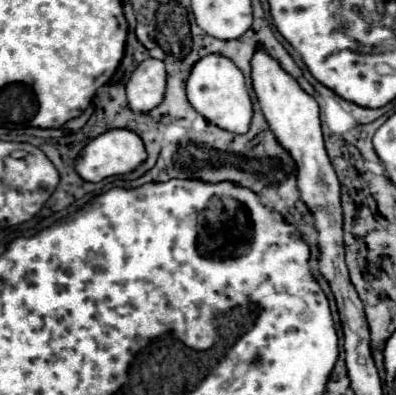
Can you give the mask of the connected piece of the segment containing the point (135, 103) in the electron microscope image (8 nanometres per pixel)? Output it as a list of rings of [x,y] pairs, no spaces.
[[[145,59],[127,81],[127,103],[135,113],[149,113],[165,95],[165,65],[159,59]]]

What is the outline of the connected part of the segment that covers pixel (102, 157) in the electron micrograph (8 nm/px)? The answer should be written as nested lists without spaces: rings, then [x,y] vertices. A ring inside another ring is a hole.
[[[111,129],[99,137],[95,137],[77,157],[75,169],[85,181],[101,181],[113,175],[127,175],[135,171],[145,161],[145,145],[141,137],[129,129]]]

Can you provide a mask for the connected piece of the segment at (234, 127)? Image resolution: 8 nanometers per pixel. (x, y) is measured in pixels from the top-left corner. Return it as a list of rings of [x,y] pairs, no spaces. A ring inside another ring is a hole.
[[[209,55],[209,57],[203,57],[193,67],[193,71],[187,79],[187,99],[189,99],[191,107],[197,113],[201,113],[209,123],[213,123],[225,131],[237,133],[237,135],[243,135],[249,131],[251,117],[253,117],[251,97],[247,93],[243,73],[227,57]]]

